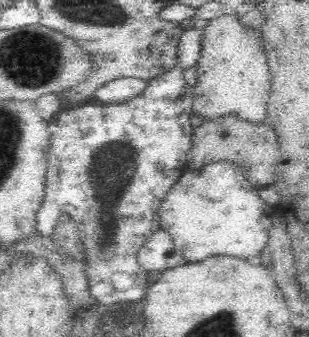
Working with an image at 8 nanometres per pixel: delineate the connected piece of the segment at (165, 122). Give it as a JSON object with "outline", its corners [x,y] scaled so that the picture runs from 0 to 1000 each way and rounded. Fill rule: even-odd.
{"outline":[[[592,83],[583,116],[576,119],[576,160],[563,196],[540,214],[505,226],[505,231],[479,240],[479,249],[460,273],[447,276],[434,291],[401,300],[398,306],[324,306],[307,300],[278,303],[252,320],[227,320],[220,326],[194,326],[162,359],[152,377],[165,404],[162,454],[155,457],[155,499],[149,516],[149,576],[142,576],[142,605],[129,611],[126,632],[117,641],[117,680],[123,694],[117,703],[162,706],[172,697],[172,677],[194,632],[220,632],[249,665],[252,694],[262,718],[272,724],[278,754],[269,760],[275,780],[275,816],[282,825],[291,884],[304,884],[320,896],[330,914],[356,914],[356,908],[385,905],[388,899],[456,899],[466,887],[466,861],[482,843],[440,849],[424,843],[421,819],[453,813],[453,786],[443,780],[447,739],[472,718],[472,709],[492,700],[508,682],[518,682],[515,623],[544,567],[557,549],[576,534],[576,525],[599,504],[599,487],[612,472],[612,454],[621,433],[625,377],[615,371],[615,350],[628,341],[621,255],[602,228],[595,208],[628,196],[647,175],[654,148],[654,89],[634,83]]]}

